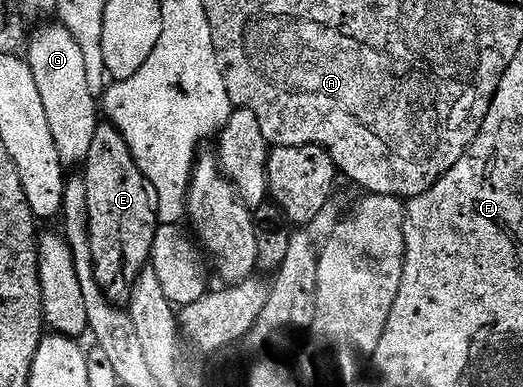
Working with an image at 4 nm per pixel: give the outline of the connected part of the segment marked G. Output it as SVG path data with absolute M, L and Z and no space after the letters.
M41 24L37 35L29 42L27 61L35 76L35 84L39 88L39 96L43 96L43 109L47 111L47 124L51 128L51 136L55 136L55 148L59 148L59 156L66 167L80 167L85 161L87 151L91 148L91 140L95 140L95 128L99 121L99 102L91 96L91 87L87 84L87 68L83 61L83 51L67 28L60 24Z

